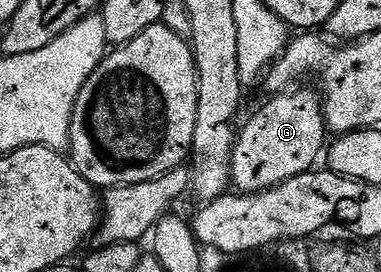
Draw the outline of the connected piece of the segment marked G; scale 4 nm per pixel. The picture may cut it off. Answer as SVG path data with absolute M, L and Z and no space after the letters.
M295 89L271 96L244 126L242 123L231 153L231 186L238 193L268 190L285 180L293 180L293 176L308 173L318 158L320 161L329 138L327 123L323 121L323 99L316 91L314 94L311 90Z

